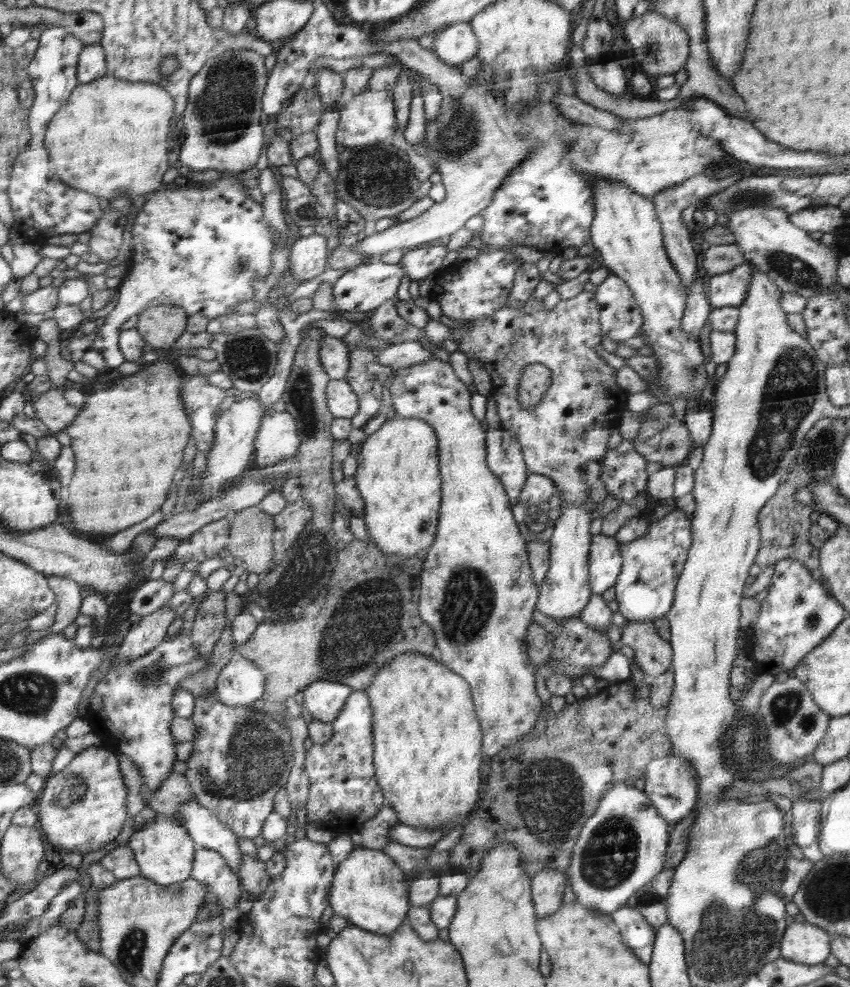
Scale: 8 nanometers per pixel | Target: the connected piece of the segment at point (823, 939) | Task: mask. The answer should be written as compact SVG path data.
M790 919L787 931L782 938L784 942L784 959L805 965L819 965L831 955L831 937L822 927L813 926L810 922L798 922Z

